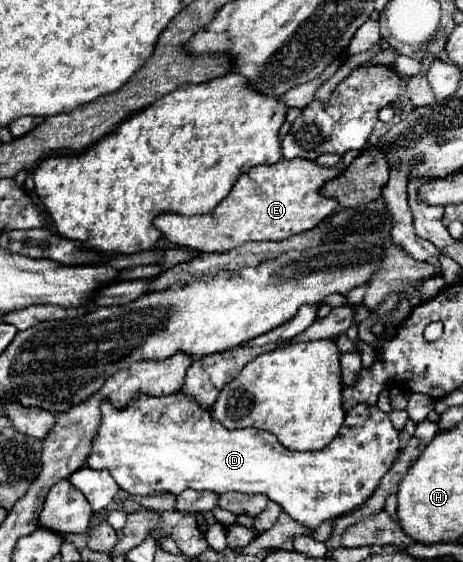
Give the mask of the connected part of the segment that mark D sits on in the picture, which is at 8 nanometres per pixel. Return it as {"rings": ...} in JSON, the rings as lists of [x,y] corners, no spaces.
{"rings":[[[174,392],[170,396],[138,394],[134,402],[124,408],[116,408],[108,398],[104,398],[104,402],[100,404],[100,412],[102,420],[98,434],[92,440],[88,466],[94,470],[110,470],[122,490],[140,496],[152,496],[160,492],[180,494],[186,488],[212,490],[216,494],[266,494],[272,502],[280,504],[284,512],[288,512],[294,520],[306,524],[308,528],[318,528],[324,520],[338,518],[362,506],[376,490],[380,478],[388,472],[390,464],[398,458],[400,452],[400,432],[392,426],[386,412],[370,404],[358,404],[348,410],[344,422],[346,426],[342,426],[342,432],[318,452],[288,450],[278,442],[274,434],[256,428],[226,430],[212,418],[210,408],[200,406],[184,392]]]}

